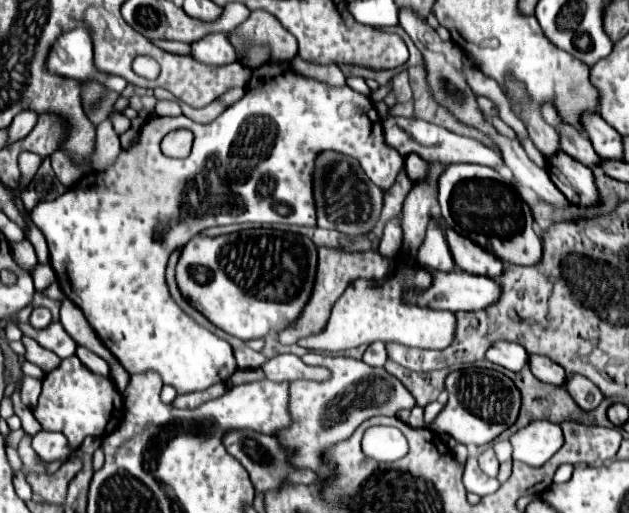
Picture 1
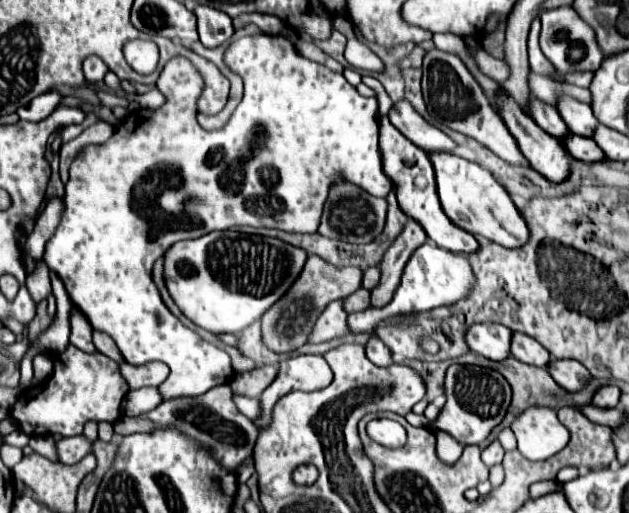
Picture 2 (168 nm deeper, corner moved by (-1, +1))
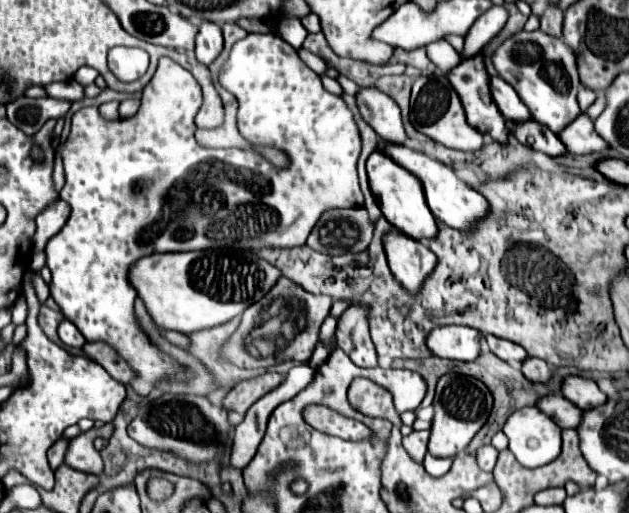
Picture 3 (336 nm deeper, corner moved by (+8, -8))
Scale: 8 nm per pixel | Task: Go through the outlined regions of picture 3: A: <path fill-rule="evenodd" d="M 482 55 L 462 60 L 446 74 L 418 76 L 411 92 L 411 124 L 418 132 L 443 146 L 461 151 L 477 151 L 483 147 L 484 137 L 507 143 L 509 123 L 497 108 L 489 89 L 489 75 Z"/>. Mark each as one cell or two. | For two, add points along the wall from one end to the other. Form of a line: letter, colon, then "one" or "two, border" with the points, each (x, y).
A: two, border (445, 74), (463, 106), (466, 120), (484, 136)

